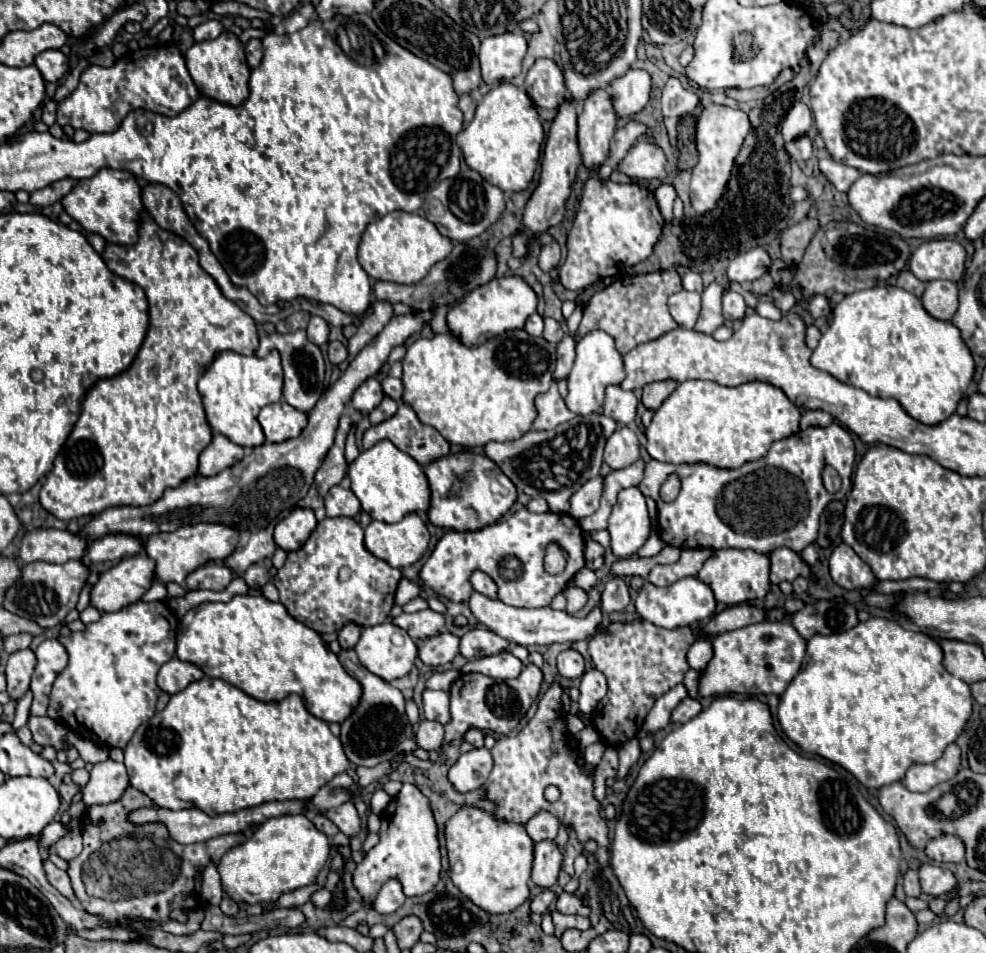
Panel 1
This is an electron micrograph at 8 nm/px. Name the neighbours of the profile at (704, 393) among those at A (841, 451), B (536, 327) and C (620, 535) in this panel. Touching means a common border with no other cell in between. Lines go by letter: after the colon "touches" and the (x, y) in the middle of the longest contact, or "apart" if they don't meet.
A: touches (720, 466)
B: apart
C: apart

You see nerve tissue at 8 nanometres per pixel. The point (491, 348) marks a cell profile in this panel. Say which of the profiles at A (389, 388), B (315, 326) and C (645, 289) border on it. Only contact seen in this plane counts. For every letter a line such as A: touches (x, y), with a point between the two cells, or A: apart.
A: touches (403, 389)
B: apart
C: apart

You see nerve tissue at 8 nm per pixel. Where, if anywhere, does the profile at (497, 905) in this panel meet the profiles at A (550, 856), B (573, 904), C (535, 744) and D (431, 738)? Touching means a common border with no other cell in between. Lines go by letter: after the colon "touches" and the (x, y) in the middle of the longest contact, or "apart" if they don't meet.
A: touches (532, 863)
B: apart
C: touches (506, 820)
D: apart

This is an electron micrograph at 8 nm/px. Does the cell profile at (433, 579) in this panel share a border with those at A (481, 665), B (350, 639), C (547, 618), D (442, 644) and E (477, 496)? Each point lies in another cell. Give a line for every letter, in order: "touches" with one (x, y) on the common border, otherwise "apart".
A: apart
B: apart
C: touches (520, 607)
D: apart
E: touches (472, 530)

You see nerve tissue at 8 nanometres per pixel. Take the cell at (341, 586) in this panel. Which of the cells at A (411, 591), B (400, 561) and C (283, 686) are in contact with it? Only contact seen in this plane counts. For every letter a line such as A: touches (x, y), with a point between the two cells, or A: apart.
A: touches (395, 589)
B: touches (377, 556)
C: touches (299, 620)

